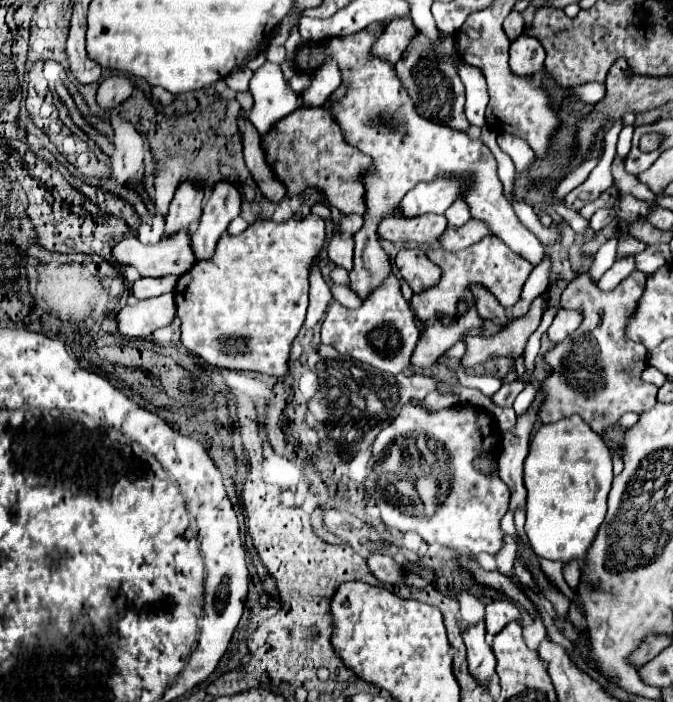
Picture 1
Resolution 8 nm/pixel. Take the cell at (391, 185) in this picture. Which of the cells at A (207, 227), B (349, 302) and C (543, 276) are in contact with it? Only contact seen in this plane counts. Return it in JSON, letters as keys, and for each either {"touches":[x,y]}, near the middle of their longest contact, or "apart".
{"A":"apart","B":{"touches":[355,293]},"C":{"touches":[540,262]}}

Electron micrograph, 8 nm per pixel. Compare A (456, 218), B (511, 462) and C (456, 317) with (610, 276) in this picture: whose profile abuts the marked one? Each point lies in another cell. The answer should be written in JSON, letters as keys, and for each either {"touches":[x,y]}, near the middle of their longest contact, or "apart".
{"A":"apart","B":"apart","C":"apart"}

